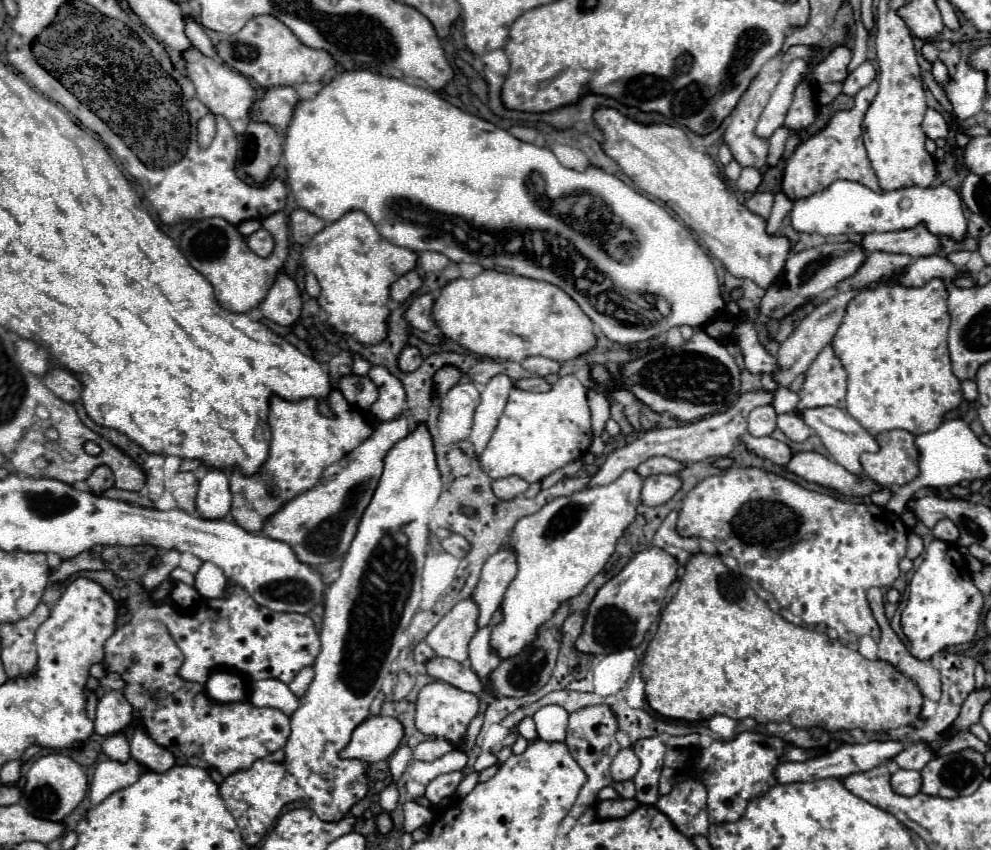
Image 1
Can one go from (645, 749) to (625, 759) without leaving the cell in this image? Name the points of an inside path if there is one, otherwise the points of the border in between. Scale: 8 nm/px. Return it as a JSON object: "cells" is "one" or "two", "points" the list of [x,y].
{"cells":"two","points":[[631,747],[634,749],[636,756],[640,759],[640,769],[638,770],[636,776],[634,776],[633,780]]}

